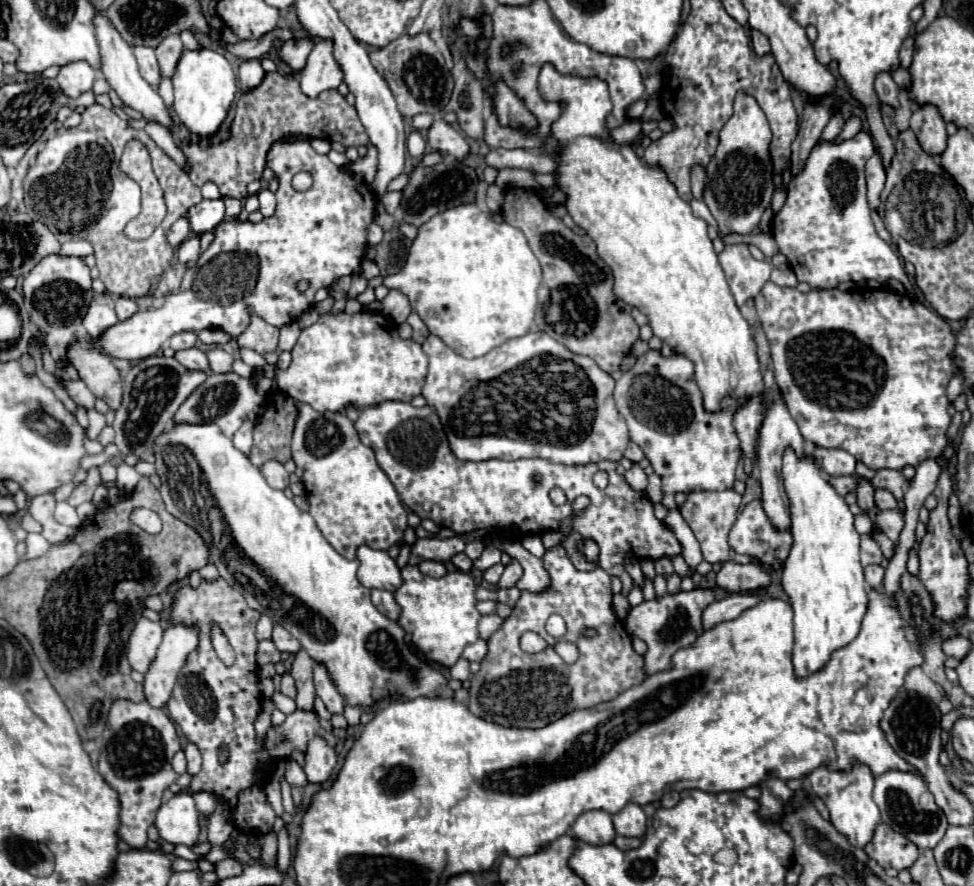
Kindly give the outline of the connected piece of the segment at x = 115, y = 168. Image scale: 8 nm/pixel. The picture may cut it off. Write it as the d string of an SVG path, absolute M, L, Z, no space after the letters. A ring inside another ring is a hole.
M97 103L87 107L82 114L73 111L61 129L54 128L53 122L49 124L16 167L23 168L20 179L27 175L27 213L35 221L45 223L61 243L67 239L89 239L95 247L99 279L109 293L125 297L143 297L149 293L151 281L161 277L173 261L173 247L165 243L165 233L173 221L203 199L199 187L191 183L187 173L175 173L175 161L167 157L143 129L131 127L111 109ZM131 137L147 137L155 175L161 189L165 189L165 203L169 209L163 225L159 225L145 241L131 241L123 233L125 225L141 213L139 185L119 169L121 149Z

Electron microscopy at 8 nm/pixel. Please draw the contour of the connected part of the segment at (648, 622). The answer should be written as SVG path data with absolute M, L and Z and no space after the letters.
M697 587L691 591L677 591L677 593L665 593L663 597L653 597L649 601L643 601L637 607L631 607L627 615L627 631L631 635L637 635L647 643L645 653L645 671L647 675L667 671L671 669L671 657L681 649L693 645L703 635L703 611L707 605L717 601L717 589L711 587Z

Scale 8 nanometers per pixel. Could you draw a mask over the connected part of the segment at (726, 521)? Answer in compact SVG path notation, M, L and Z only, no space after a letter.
M725 489L725 491L689 493L687 501L679 507L685 523L693 529L697 541L701 543L701 553L703 553L705 561L719 563L719 561L727 561L731 557L731 549L727 545L727 533L729 533L731 525L735 523L739 505L741 505L741 495L735 489Z

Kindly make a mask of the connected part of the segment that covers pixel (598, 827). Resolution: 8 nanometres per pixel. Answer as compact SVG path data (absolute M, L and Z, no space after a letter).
M585 811L571 825L571 835L593 845L611 843L615 837L611 815L607 811Z

